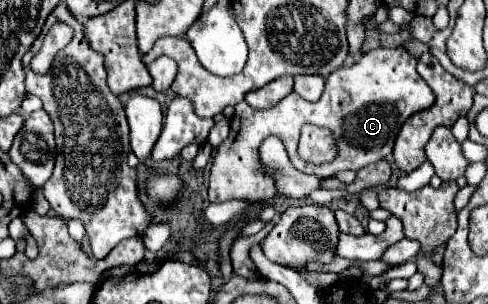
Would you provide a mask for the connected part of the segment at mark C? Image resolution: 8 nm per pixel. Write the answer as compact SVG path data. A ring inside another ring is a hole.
M375 48L363 54L353 66L343 66L335 70L327 82L323 96L309 104L295 92L287 94L273 108L255 110L245 102L235 106L235 116L231 118L229 138L217 148L211 176L209 176L209 202L225 202L233 198L245 200L269 200L275 196L273 178L267 172L259 172L259 146L267 136L277 136L283 140L291 164L305 174L315 174L319 178L329 178L341 170L361 170L377 160L393 158L393 144L403 122L421 110L427 110L435 102L431 86L415 70L417 58L405 48ZM303 124L325 126L335 134L339 144L339 154L335 162L329 164L307 164L297 154L299 130Z

